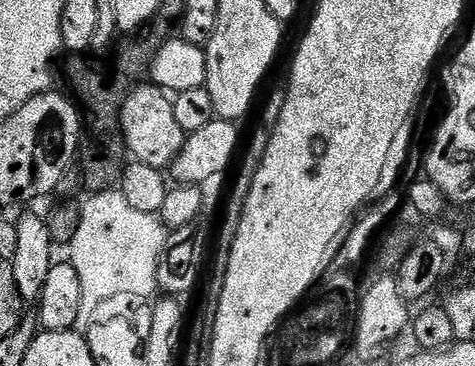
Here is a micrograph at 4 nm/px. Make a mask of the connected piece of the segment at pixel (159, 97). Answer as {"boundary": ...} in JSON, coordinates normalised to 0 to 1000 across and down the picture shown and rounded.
{"boundary":[[[288,230],[261,268],[253,290],[253,361],[261,369],[267,418],[284,440],[343,467],[360,456],[371,418],[387,399],[389,366],[366,317],[356,249],[326,230]]]}

